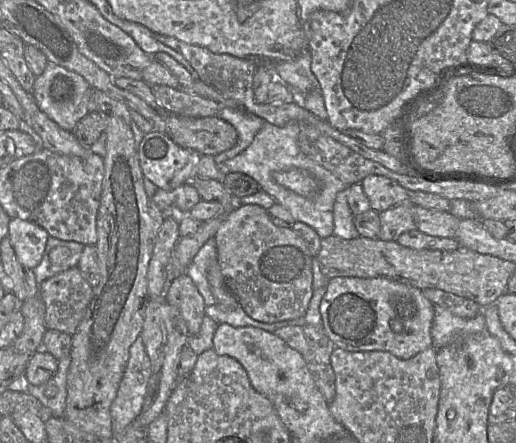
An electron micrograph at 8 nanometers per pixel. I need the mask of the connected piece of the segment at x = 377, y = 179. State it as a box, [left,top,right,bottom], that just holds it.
[361,175,408,212]

